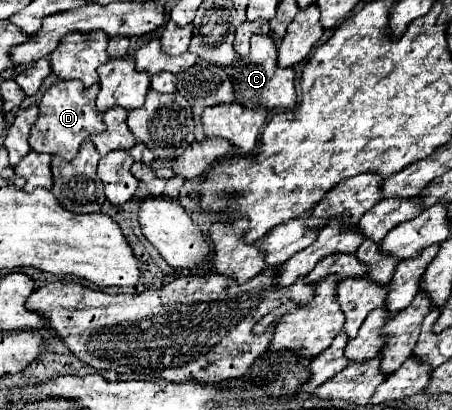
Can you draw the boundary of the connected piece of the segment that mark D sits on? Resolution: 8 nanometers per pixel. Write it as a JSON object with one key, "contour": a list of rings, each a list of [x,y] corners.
{"contour":[[[57,81],[55,85],[51,85],[39,103],[39,117],[31,127],[29,135],[31,149],[37,153],[59,155],[71,161],[77,155],[83,139],[87,139],[93,133],[89,111],[95,109],[91,109],[93,107],[91,103],[93,99],[89,95],[89,89],[85,89],[81,81]]]}

